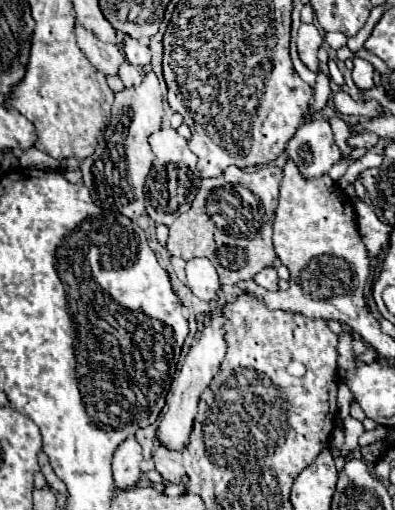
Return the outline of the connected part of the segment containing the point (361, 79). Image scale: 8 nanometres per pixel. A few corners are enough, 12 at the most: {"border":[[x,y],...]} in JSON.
{"border":[[353,57],[353,83],[371,89],[373,69],[369,61]]}

